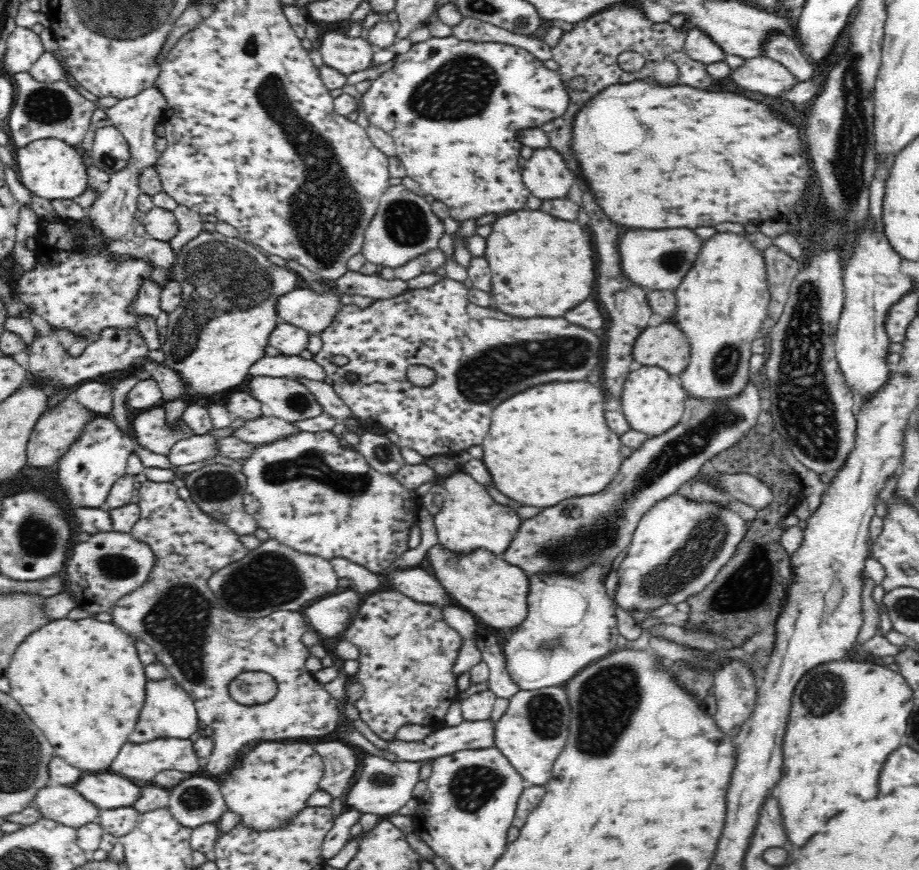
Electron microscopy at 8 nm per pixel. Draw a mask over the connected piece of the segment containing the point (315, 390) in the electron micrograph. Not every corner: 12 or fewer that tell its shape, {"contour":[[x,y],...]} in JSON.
{"contour":[[304,377],[323,412],[340,420],[354,418],[332,385]]}

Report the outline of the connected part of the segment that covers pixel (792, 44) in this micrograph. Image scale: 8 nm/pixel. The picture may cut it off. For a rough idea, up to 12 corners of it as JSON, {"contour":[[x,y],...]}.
{"contour":[[774,32],[763,55],[784,66],[799,82],[814,78],[796,40]]}

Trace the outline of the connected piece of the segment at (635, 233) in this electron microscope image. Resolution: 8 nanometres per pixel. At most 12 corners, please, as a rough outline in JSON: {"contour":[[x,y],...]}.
{"contour":[[688,228],[630,230],[622,274],[676,290],[702,240]]}

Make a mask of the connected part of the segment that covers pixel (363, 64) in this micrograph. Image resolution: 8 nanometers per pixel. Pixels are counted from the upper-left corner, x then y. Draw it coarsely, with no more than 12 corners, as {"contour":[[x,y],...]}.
{"contour":[[343,27],[318,42],[326,66],[346,76],[371,68],[367,39]]}

